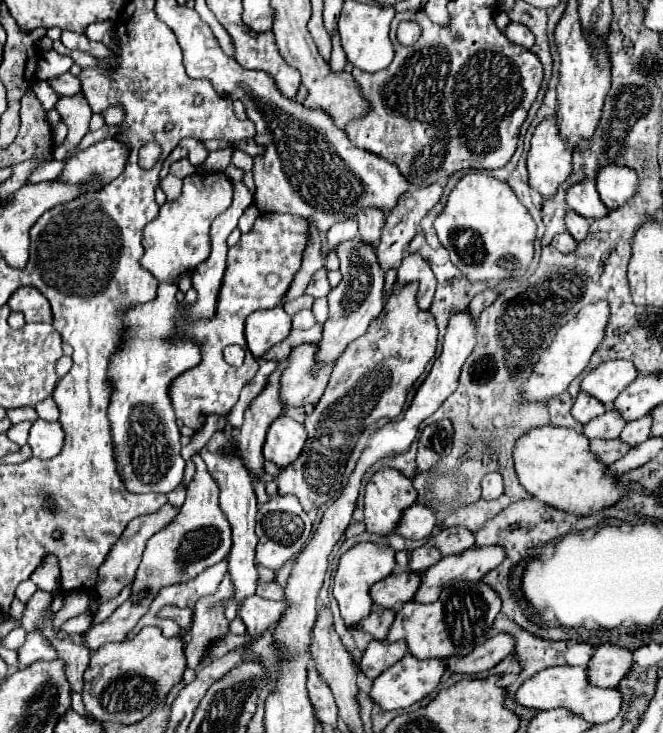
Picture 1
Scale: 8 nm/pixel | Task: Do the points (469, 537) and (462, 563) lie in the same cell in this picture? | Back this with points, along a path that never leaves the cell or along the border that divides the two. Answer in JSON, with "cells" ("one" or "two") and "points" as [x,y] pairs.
{"cells":"two","points":[[419,573],[447,556],[457,555],[474,547]]}

